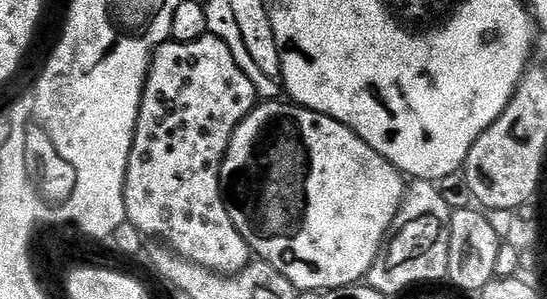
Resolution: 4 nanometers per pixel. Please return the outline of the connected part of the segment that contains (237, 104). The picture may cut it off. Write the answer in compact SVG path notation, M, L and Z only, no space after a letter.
M206 35L191 43L170 39L164 41L153 53L153 58L149 64L149 74L145 80L145 90L141 96L139 119L133 132L133 146L127 167L127 179L125 180L125 215L127 220L146 238L157 237L153 239L164 243L183 259L187 259L204 269L210 269L213 273L232 275L249 264L251 250L243 239L243 235L239 235L235 223L231 223L231 215L227 215L225 210L225 200L221 194L221 164L225 158L227 147L231 143L231 135L235 131L235 127L239 127L241 120L259 104L259 96L257 97L257 89L253 86L252 79L241 70L241 65L237 62L232 47L223 38L213 36Z

